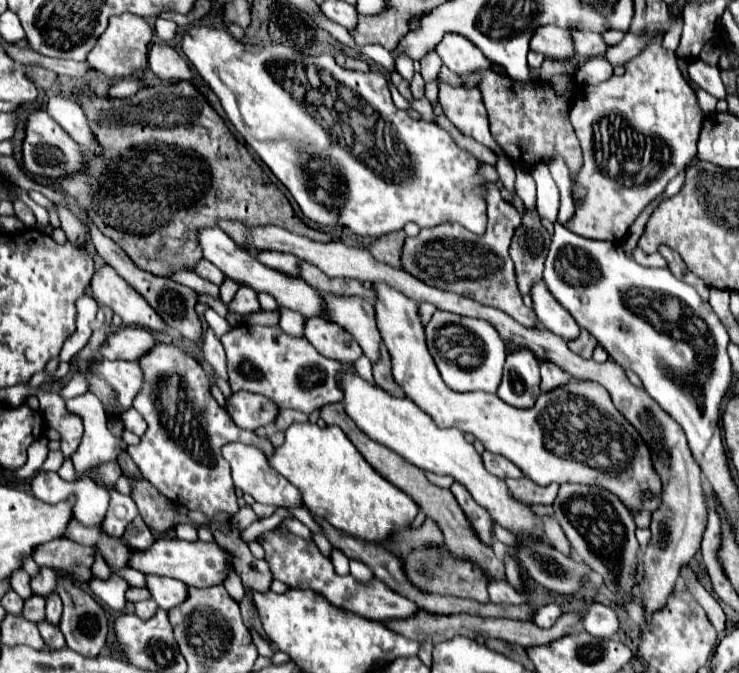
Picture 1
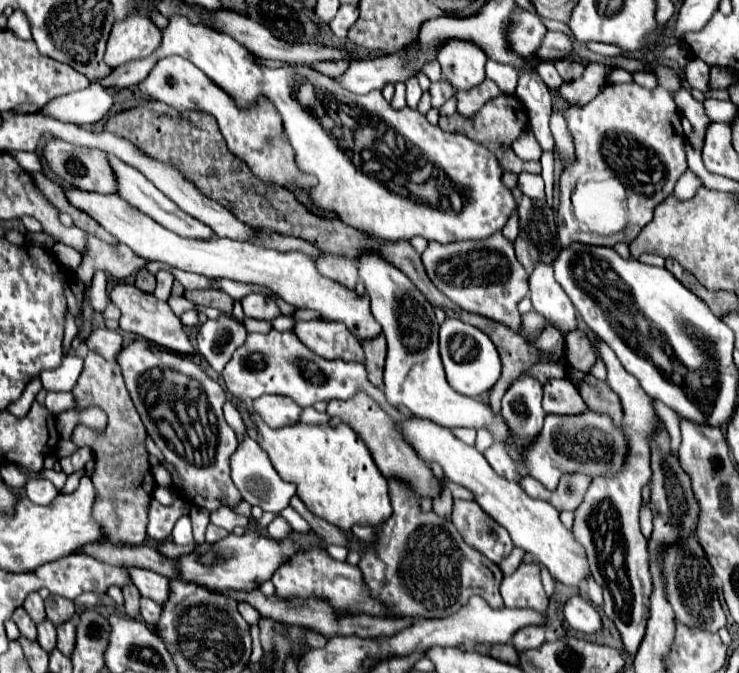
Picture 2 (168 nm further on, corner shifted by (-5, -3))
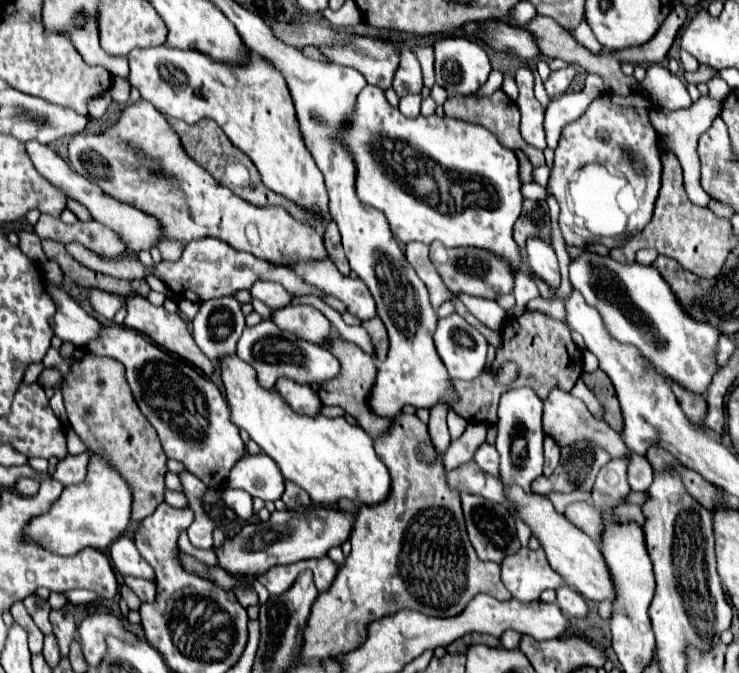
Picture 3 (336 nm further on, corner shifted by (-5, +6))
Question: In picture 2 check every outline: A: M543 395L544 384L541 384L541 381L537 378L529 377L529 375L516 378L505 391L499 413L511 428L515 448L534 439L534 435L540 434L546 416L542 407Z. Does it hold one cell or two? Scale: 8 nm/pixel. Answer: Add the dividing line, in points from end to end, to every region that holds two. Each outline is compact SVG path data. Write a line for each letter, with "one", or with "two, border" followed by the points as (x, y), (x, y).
A: one

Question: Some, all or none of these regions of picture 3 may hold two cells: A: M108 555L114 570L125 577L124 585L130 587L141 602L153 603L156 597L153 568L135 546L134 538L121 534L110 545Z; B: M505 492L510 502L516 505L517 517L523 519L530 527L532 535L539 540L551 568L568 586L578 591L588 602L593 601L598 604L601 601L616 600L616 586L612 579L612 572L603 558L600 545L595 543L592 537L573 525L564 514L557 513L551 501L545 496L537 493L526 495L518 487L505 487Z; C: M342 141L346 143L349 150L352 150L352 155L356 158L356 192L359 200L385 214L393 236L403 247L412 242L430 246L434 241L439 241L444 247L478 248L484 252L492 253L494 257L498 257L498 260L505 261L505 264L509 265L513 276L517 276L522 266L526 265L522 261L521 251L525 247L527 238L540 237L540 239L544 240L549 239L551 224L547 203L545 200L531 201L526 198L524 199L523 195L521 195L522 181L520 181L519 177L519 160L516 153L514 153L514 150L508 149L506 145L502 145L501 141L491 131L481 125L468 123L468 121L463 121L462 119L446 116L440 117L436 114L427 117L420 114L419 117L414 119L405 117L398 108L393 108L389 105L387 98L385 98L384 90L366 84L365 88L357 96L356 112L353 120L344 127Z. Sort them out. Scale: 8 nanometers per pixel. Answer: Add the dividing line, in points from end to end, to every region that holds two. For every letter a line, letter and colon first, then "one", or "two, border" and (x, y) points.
A: two, border (124, 576), (139, 576), (153, 581)
B: one
C: two, border (524, 199), (521, 212), (513, 226), (513, 238), (522, 248)

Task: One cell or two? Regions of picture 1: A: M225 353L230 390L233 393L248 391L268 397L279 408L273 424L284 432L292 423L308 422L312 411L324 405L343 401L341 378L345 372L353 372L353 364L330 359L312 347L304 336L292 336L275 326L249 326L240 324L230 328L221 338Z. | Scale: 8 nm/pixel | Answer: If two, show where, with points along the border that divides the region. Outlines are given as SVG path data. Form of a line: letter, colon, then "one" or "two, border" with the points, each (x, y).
A: two, border (279, 410), (282, 408), (292, 408), (308, 415)

